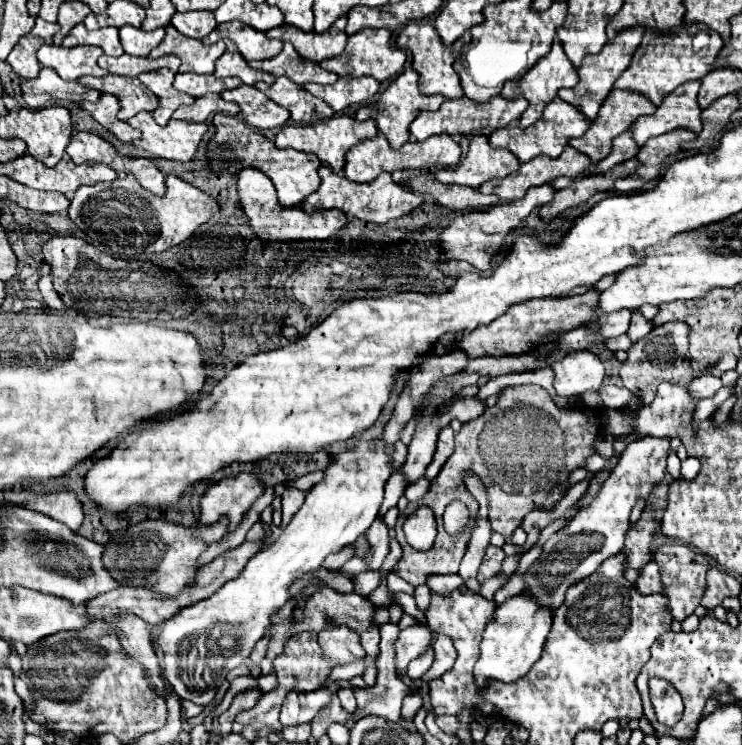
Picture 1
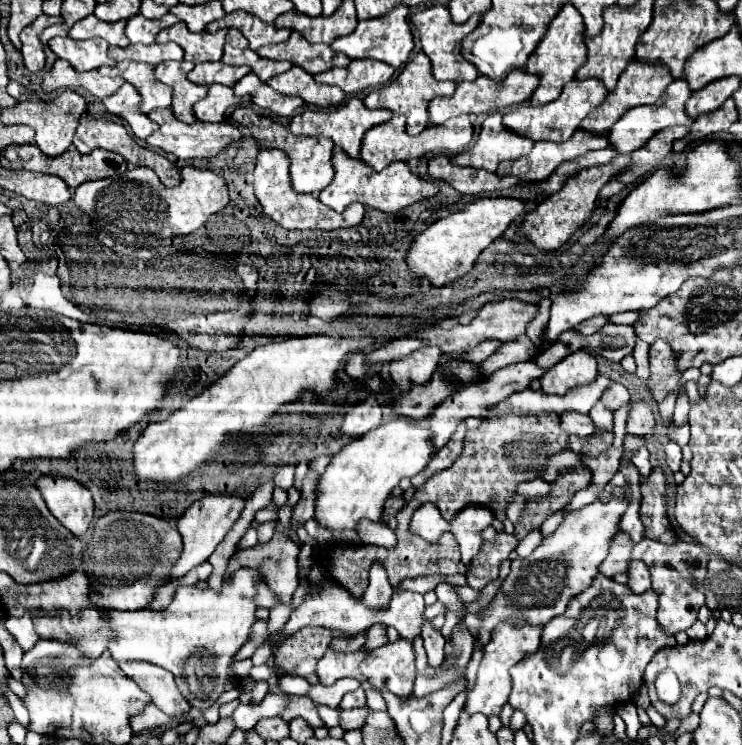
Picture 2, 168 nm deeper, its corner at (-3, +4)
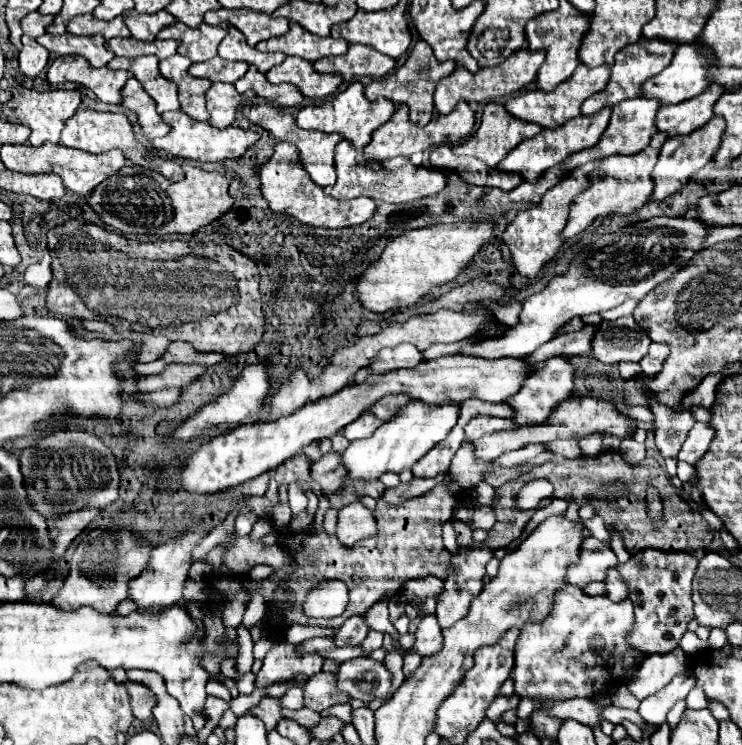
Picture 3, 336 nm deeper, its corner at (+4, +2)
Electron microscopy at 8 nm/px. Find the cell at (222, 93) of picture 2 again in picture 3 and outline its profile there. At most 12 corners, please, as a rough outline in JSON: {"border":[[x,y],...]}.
{"border":[[233,84],[207,90],[207,110],[215,128],[237,124],[243,96]]}

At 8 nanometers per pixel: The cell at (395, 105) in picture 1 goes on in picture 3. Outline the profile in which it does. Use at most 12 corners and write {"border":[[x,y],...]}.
{"border":[[419,40],[403,66],[365,86],[365,96],[407,104],[411,122],[433,114],[435,84],[457,64]]}

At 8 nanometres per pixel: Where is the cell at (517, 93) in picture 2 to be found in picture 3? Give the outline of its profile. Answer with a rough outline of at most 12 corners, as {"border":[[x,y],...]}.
{"border":[[513,52],[477,74],[457,66],[437,84],[435,108],[507,98],[535,80],[545,52]]}

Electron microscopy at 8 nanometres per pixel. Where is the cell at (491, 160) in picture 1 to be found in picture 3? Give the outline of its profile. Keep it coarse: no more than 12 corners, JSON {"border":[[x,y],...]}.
{"border":[[501,102],[487,104],[481,126],[455,154],[495,168],[519,142],[541,132]]}

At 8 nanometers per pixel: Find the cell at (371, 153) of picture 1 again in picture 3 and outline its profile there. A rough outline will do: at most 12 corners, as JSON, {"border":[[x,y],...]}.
{"border":[[465,100],[427,126],[409,108],[373,132],[367,158],[387,160],[465,140],[475,112]]}

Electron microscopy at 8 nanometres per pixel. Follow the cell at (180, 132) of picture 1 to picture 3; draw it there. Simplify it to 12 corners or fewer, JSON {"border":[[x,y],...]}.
{"border":[[165,112],[169,136],[153,148],[173,158],[241,158],[261,136]]}

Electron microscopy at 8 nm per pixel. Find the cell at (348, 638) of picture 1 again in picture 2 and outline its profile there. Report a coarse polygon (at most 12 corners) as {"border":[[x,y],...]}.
{"border":[[368,648],[336,652],[320,658],[316,670],[320,684],[340,678],[362,680],[360,662]]}

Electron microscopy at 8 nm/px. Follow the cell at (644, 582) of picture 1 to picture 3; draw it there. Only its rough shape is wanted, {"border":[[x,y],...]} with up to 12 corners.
{"border":[[609,568],[605,596],[613,602],[627,598],[629,590],[621,580],[617,568]]}

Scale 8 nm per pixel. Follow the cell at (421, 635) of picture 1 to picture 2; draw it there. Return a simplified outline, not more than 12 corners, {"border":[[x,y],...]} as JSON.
{"border":[[398,638],[360,664],[376,690],[410,696],[416,678],[412,642]]}

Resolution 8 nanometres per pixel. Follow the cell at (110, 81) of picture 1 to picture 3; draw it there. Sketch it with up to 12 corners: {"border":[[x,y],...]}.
{"border":[[115,56],[107,68],[131,72],[155,98],[157,112],[179,110],[177,86],[157,56]]}

